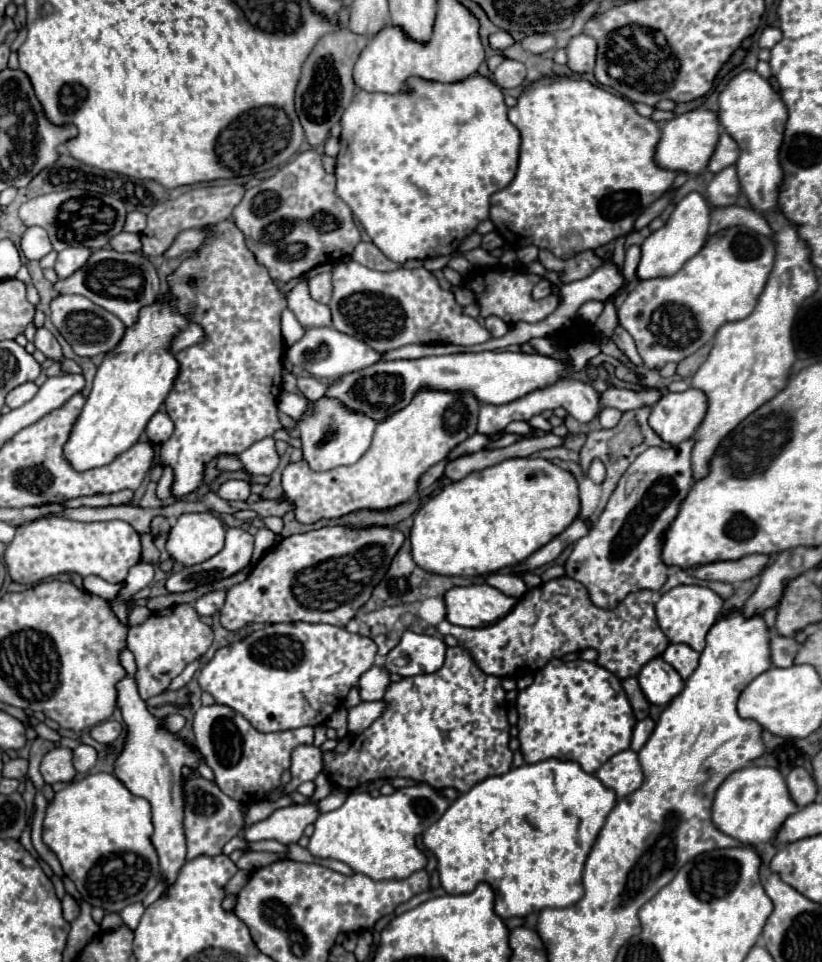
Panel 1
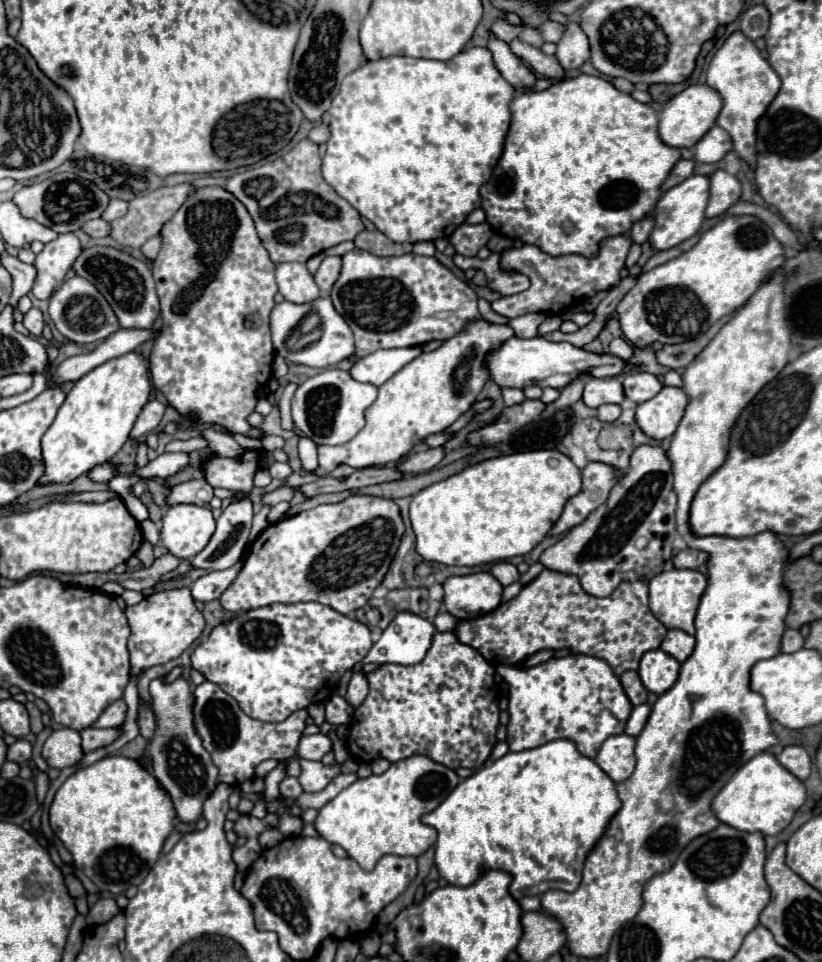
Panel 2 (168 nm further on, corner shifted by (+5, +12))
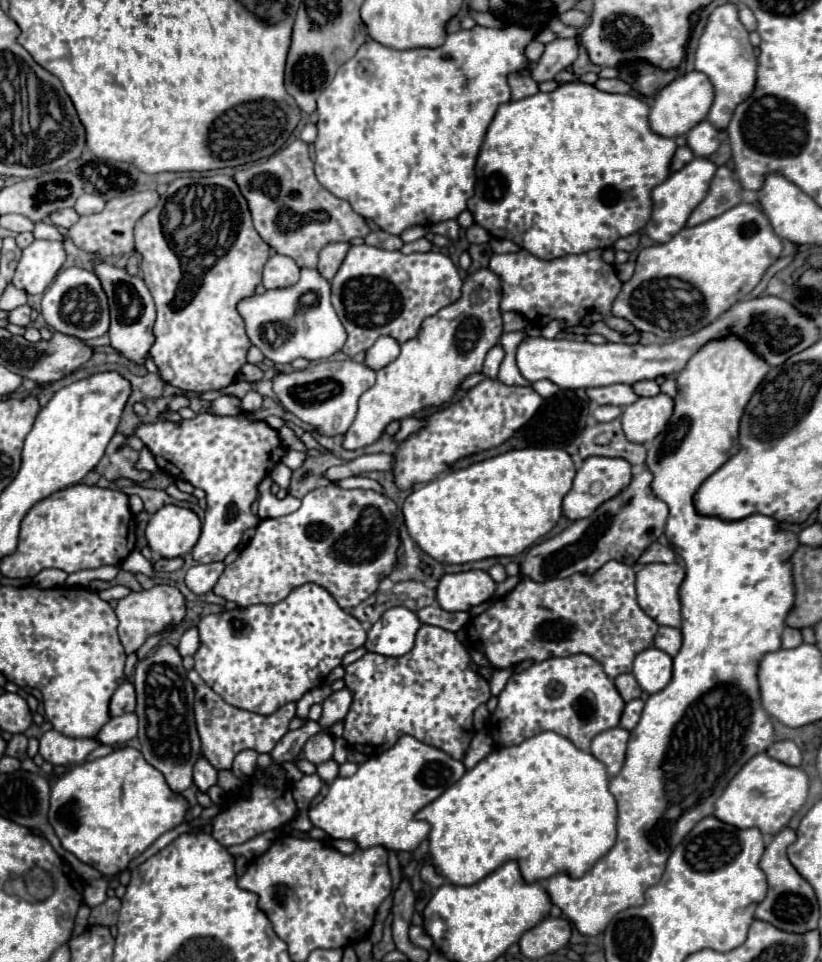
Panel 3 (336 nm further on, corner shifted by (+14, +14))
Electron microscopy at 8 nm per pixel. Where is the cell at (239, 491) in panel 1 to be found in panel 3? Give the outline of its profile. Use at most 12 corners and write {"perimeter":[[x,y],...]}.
{"perimeter":[[247,413],[139,423],[161,471],[205,491],[199,563],[223,561],[287,451]]}

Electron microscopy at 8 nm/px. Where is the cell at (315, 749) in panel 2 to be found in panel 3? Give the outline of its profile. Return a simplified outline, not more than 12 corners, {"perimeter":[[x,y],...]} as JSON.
{"perimeter":[[313,735],[303,757],[315,765],[333,759],[333,737]]}

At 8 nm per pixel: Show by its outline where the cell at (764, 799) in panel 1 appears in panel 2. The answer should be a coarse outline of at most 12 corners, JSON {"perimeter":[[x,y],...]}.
{"perimeter":[[772,753],[752,757],[714,797],[738,831],[776,835],[806,801]]}

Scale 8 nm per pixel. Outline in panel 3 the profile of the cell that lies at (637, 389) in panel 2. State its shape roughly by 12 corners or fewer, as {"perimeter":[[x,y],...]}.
{"perimeter":[[639,381],[633,385],[641,397],[659,393],[657,381]]}

